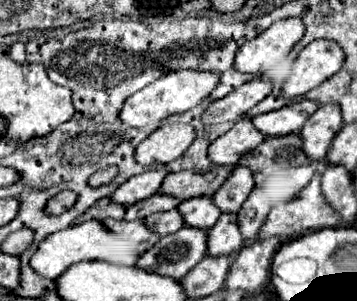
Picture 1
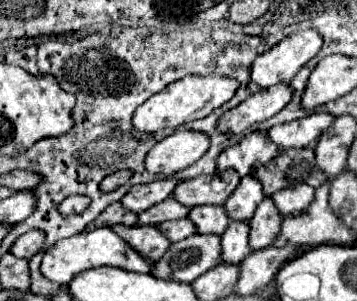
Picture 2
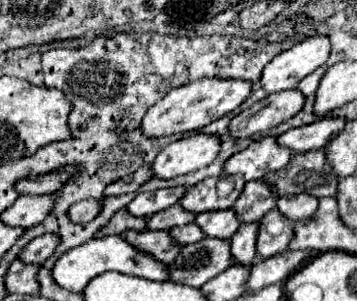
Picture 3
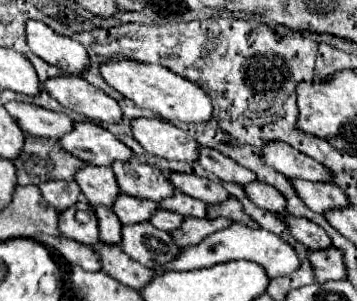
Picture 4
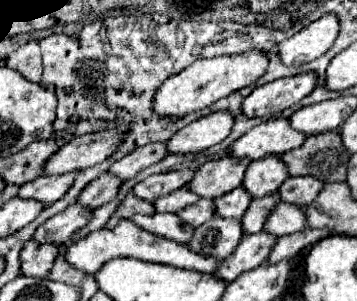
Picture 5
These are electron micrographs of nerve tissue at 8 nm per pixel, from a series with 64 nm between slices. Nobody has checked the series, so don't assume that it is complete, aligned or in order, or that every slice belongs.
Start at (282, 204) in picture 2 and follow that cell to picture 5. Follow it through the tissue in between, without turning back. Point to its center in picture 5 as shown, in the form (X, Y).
(302, 191)

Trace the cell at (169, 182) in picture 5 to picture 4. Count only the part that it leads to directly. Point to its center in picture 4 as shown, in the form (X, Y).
(200, 189)

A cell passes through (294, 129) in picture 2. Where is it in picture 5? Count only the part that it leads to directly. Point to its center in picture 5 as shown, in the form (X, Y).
(325, 118)

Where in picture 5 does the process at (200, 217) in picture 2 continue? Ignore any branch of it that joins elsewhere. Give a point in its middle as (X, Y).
(233, 206)

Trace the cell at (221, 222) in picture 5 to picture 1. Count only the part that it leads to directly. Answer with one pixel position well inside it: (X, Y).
(174, 257)

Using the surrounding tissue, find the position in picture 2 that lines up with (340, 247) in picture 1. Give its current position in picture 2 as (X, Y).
(342, 266)

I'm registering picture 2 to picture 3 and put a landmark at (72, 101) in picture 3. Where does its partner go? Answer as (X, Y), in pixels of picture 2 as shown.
(69, 92)

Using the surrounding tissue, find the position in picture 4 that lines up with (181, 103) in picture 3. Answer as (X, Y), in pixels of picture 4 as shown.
(178, 93)

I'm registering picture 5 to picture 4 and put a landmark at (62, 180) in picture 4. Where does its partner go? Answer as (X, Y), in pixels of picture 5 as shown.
(294, 180)

